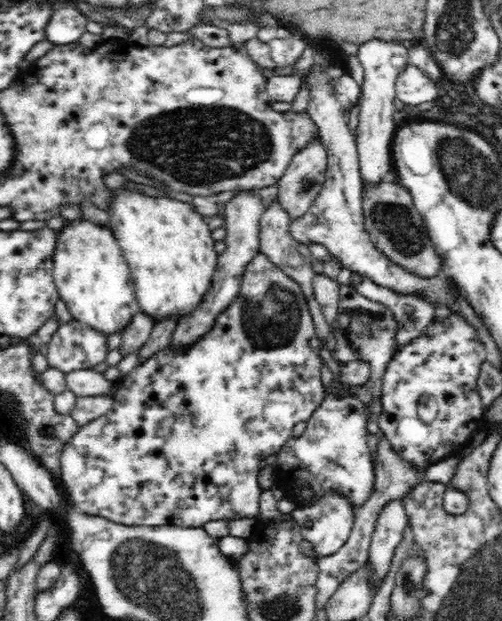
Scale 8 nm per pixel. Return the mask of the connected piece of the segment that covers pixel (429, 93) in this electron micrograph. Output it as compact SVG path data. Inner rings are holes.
M411 64L397 76L395 87L397 99L405 105L421 105L427 101L434 101L439 96L439 88L435 80Z

